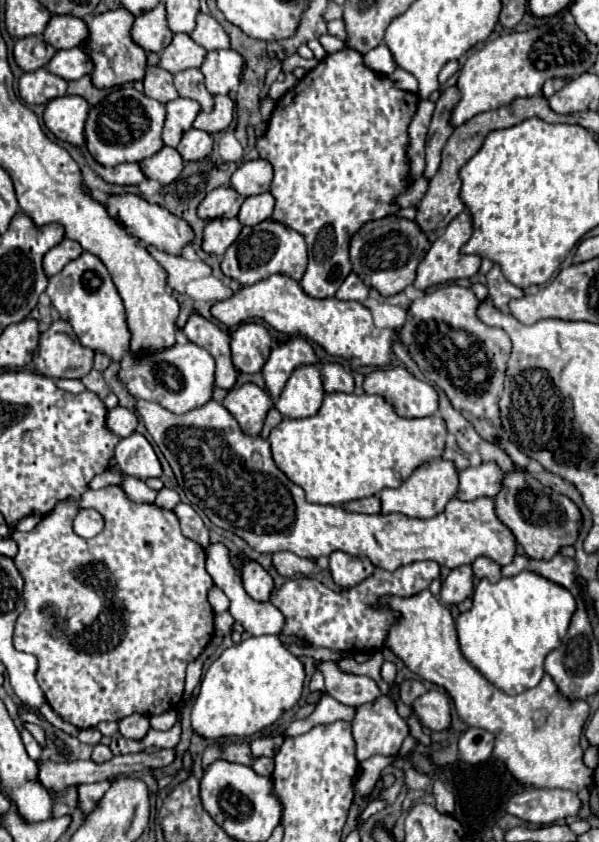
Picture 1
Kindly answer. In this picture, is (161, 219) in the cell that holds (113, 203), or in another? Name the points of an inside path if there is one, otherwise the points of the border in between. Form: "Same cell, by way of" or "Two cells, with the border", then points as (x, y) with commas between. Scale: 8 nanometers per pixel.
Same cell, by way of (123, 207), (131, 216), (156, 231)

